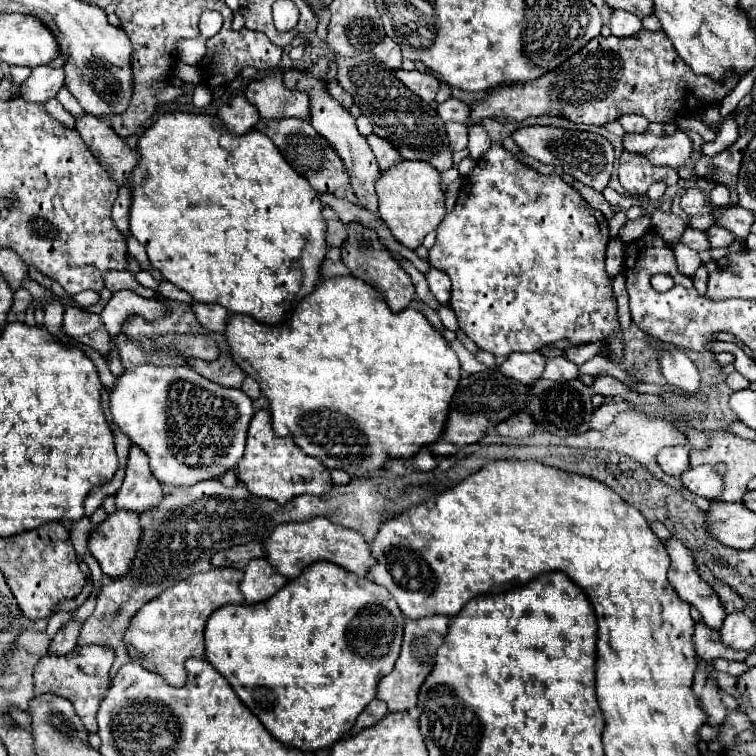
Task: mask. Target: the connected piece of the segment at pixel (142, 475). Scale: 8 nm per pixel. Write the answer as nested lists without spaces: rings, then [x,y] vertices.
[[[136,444],[130,446],[126,476],[116,492],[116,506],[142,512],[158,506],[160,498],[164,496],[162,484],[154,478],[148,466],[148,458]]]

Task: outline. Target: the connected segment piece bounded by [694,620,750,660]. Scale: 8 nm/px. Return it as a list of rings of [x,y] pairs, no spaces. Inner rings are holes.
[[[704,620],[696,622],[696,630],[694,630],[694,648],[696,654],[704,660],[714,660],[714,658],[730,658],[730,660],[744,660],[750,652],[746,654],[738,654],[736,650],[728,650],[726,646],[722,646],[718,632],[710,626],[704,624]]]

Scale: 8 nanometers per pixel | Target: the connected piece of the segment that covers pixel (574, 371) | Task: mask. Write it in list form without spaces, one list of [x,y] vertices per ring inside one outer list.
[[[550,356],[544,368],[544,378],[550,380],[566,380],[566,378],[576,378],[578,376],[578,366],[570,364],[570,360],[562,356]]]

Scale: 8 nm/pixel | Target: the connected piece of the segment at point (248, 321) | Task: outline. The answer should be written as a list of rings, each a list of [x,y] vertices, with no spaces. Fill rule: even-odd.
[[[322,276],[314,292],[304,296],[282,324],[262,326],[248,314],[230,314],[224,336],[232,360],[260,384],[262,396],[268,398],[274,432],[292,438],[326,468],[340,468],[350,476],[372,476],[388,456],[410,458],[420,446],[434,442],[460,380],[458,356],[422,312],[404,308],[394,314],[374,286],[354,276]]]

